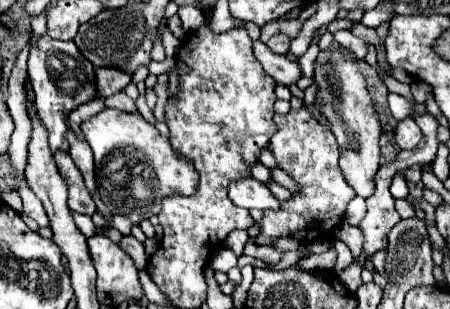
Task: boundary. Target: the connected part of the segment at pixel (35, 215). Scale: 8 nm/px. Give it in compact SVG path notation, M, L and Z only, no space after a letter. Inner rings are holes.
M23 180L19 182L17 192L21 194L21 200L23 200L23 214L27 214L29 218L33 218L41 228L49 226L49 218L45 214L45 208L41 206L41 200L33 194L33 190Z

